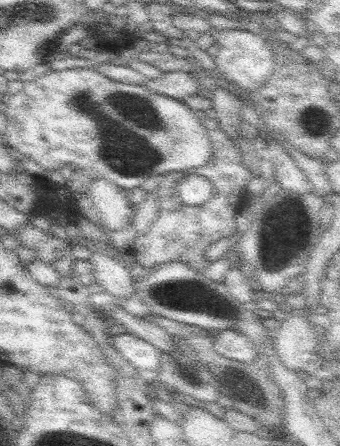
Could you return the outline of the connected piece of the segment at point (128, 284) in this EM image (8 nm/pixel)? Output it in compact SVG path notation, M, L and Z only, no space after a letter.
M88 246L93 251L90 262L94 264L96 281L112 295L128 299L136 291L136 279L132 277L130 269L120 261L120 257L113 258L102 254Z

